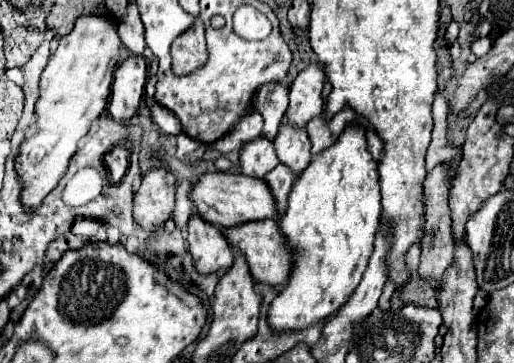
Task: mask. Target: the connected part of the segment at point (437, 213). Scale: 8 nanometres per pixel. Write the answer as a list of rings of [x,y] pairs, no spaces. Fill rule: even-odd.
[[[438,164],[424,182],[424,194],[426,194],[426,232],[422,242],[422,262],[418,268],[418,274],[432,280],[432,286],[438,286],[438,280],[442,278],[444,270],[450,266],[454,256],[454,236],[450,226],[450,208],[448,208],[448,190],[450,190],[450,174],[442,164]]]

